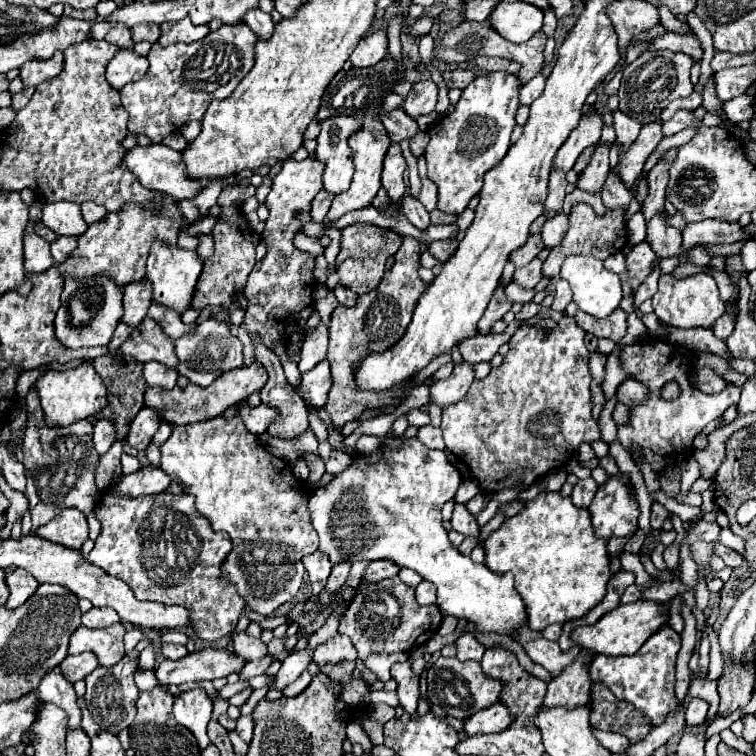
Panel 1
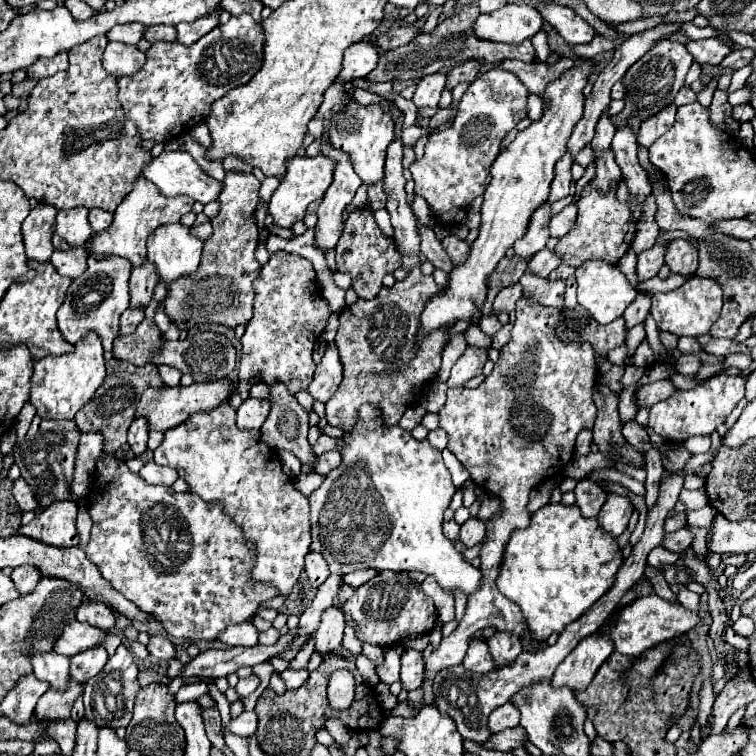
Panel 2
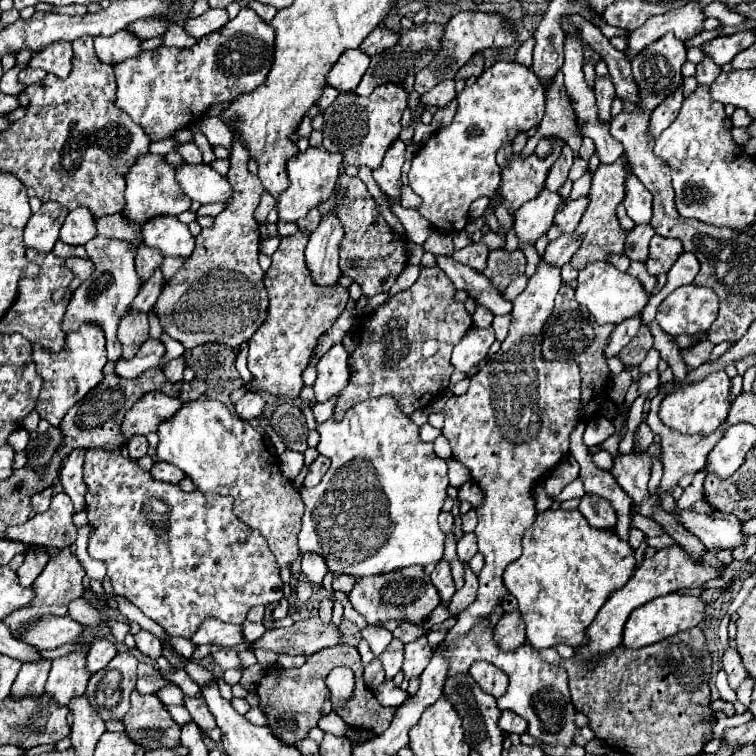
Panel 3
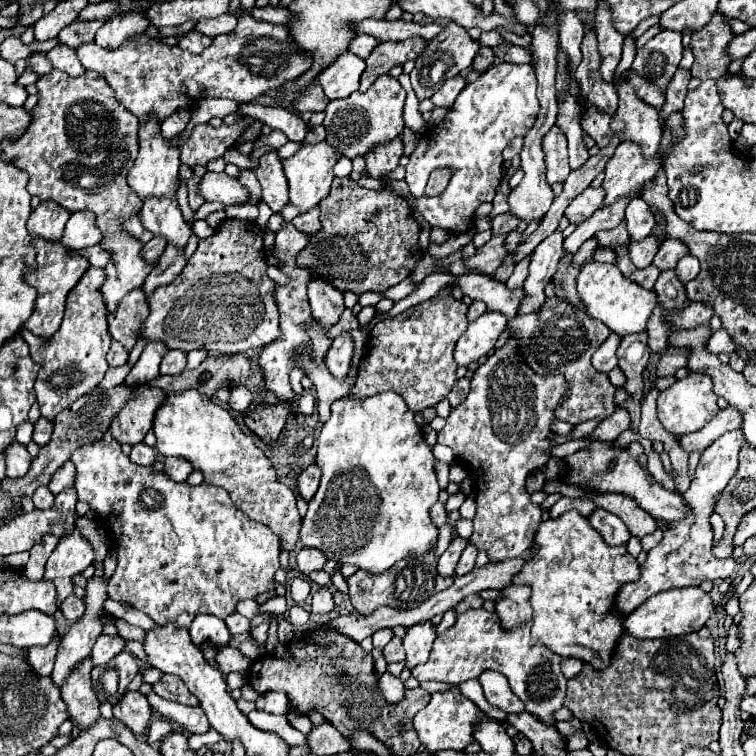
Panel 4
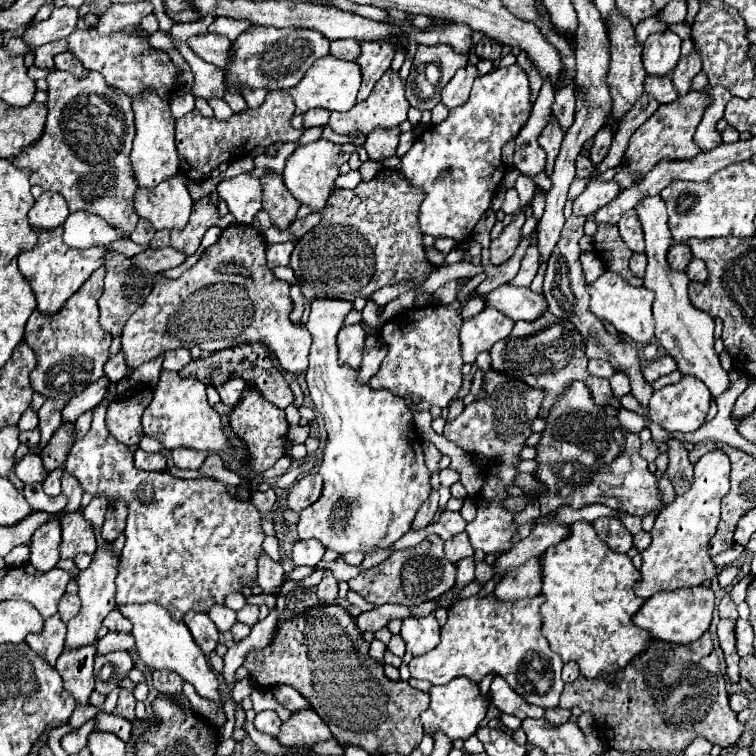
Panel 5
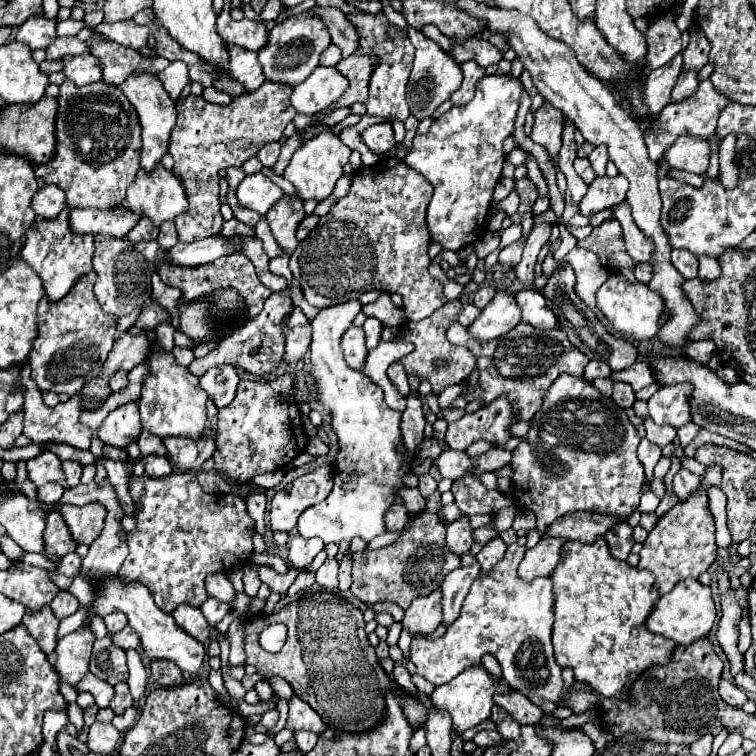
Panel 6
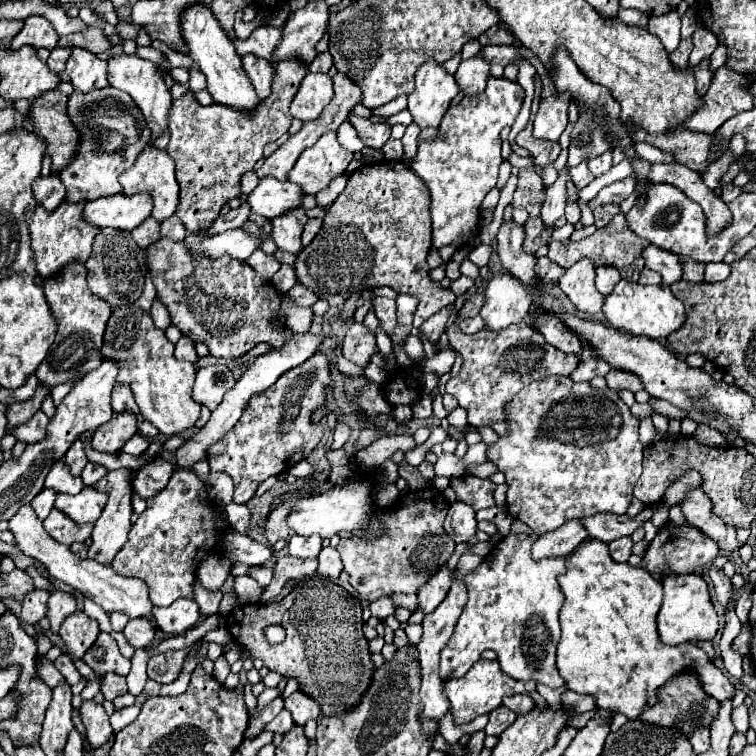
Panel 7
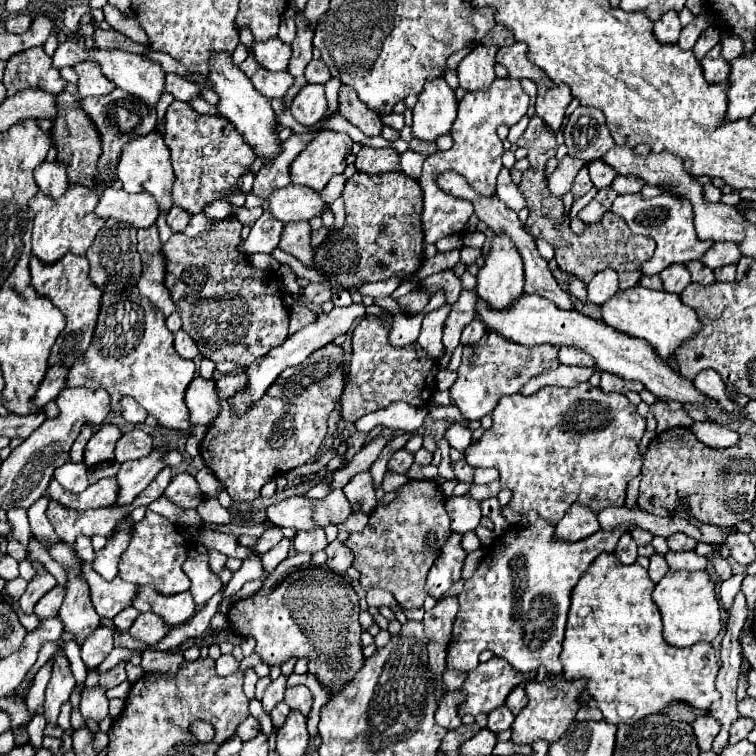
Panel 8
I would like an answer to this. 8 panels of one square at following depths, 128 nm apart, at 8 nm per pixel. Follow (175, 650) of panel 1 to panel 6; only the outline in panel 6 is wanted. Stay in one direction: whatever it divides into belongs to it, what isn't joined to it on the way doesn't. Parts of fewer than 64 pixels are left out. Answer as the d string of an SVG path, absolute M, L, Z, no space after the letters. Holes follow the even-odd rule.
M122 612L108 614L108 616L104 618L104 622L106 622L106 626L108 626L108 634L116 634L118 630L122 630L122 628L128 624L128 620L126 620L126 616L124 616Z

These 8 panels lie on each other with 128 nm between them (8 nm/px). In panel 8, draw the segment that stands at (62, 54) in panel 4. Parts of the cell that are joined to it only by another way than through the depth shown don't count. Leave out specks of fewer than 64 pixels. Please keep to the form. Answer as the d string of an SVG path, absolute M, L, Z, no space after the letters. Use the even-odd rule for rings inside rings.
M78 62L74 66L74 72L78 74L78 94L82 98L86 96L102 96L102 94L110 94L116 86L106 80L106 76L100 72L100 64L98 62Z

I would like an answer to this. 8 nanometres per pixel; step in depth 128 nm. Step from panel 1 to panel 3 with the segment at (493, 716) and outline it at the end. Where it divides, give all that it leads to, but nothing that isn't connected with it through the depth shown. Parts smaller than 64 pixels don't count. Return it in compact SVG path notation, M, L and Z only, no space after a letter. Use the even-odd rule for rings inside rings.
M510 710L502 712L502 716L498 718L498 726L504 732L514 732L514 734L524 734L526 732L526 722L516 712L510 712Z

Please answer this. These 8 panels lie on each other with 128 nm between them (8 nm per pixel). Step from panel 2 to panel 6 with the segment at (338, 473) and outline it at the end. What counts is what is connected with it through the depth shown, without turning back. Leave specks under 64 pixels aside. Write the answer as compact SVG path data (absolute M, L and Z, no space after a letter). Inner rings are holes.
M350 300L344 304L336 304L336 306L328 306L322 308L316 318L312 320L312 346L310 346L310 374L316 382L316 392L318 392L318 402L320 406L324 406L330 412L332 418L332 428L338 436L338 452L336 452L336 460L334 460L334 488L328 494L328 498L324 502L320 502L318 506L310 506L306 508L300 518L298 518L298 532L302 538L320 538L324 544L340 544L342 540L352 540L352 538L362 538L366 542L370 542L372 538L386 534L386 522L384 516L386 512L394 506L394 502L398 500L398 490L404 488L404 476L414 474L412 464L408 462L408 452L400 452L398 448L404 446L402 440L402 430L400 430L400 420L402 414L392 410L386 402L384 402L384 392L382 388L378 388L378 384L374 384L368 376L364 376L358 370L352 370L342 356L342 348L340 348L340 338L342 334L352 326L354 316L362 310L362 304L358 300Z

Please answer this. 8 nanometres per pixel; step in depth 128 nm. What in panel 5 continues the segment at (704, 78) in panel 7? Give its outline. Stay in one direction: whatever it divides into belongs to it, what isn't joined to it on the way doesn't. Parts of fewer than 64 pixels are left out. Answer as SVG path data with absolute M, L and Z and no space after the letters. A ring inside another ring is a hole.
M648 76L644 80L644 92L650 94L652 98L656 98L658 102L662 104L668 104L668 102L674 102L678 98L676 94L676 88L672 86L672 80L666 76L666 78L658 78L658 76Z

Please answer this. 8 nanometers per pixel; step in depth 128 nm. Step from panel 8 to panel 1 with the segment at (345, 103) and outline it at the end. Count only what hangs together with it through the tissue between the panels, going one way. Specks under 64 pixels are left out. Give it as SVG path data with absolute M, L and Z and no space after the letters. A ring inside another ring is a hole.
M390 144L386 158L384 158L384 170L382 170L382 186L386 188L390 200L400 200L406 186L404 186L404 170L406 160L402 156L402 150L398 144ZM404 236L400 250L394 254L396 262L390 270L384 272L384 278L380 280L378 288L370 290L368 294L362 294L358 298L358 304L352 308L346 308L342 304L338 304L330 316L330 342L328 342L328 354L326 360L330 360L330 370L332 370L332 388L328 392L328 402L326 402L326 410L330 412L330 418L334 420L334 424L344 426L350 420L356 420L362 410L366 408L384 408L388 406L388 410L392 410L398 400L402 398L402 390L404 386L396 388L394 392L386 392L386 394L370 394L370 392L358 392L354 386L354 370L358 366L358 362L362 360L362 356L366 356L366 352L372 350L386 350L390 348L396 340L402 338L402 334L406 332L406 326L410 324L412 312L416 308L416 302L420 298L420 294L424 292L424 284L418 278L418 268L420 268L420 242ZM362 436L358 442L356 442L356 448L358 452L372 452L374 448L380 446L380 436Z

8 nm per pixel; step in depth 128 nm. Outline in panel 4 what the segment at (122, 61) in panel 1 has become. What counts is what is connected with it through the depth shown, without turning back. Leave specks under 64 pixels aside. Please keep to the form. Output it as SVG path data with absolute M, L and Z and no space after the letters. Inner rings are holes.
M126 12L126 16L116 16L106 22L98 32L94 42L102 48L122 48L134 36L140 36L148 30L148 20L142 12Z

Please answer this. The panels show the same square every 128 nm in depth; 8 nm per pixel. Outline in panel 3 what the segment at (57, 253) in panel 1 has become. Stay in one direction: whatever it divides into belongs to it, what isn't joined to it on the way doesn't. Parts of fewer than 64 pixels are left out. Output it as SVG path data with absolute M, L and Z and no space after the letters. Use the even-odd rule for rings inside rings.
M70 256L70 258L66 258L66 268L70 268L74 272L74 284L70 286L70 288L74 288L76 284L84 282L92 274L94 264L90 260L86 260L86 258L74 258L74 256Z

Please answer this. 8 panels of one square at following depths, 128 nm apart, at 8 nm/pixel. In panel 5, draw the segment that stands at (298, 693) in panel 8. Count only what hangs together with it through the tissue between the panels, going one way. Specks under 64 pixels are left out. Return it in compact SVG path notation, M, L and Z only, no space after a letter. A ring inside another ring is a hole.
M300 710L282 724L282 732L276 738L286 746L310 750L316 742L332 740L332 732L314 710Z

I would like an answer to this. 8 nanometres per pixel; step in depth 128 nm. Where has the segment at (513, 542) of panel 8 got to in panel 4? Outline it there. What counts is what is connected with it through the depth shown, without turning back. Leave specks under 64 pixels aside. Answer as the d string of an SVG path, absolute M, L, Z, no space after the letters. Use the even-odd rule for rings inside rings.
M466 610L456 616L456 624L434 640L430 658L426 664L420 664L412 670L416 680L436 680L460 684L470 678L476 678L482 670L498 670L502 672L512 692L524 702L524 710L538 716L542 724L556 724L554 712L564 706L566 698L566 678L560 670L560 656L550 652L544 644L532 644L530 624L520 626L512 632L504 632L500 628L500 620L496 612Z

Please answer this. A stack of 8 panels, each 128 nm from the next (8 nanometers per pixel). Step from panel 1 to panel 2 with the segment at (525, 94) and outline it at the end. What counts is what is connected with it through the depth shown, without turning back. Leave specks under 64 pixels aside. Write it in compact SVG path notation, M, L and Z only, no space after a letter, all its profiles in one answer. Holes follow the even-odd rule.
M538 94L528 96L528 116L530 120L538 120L542 116L542 100Z

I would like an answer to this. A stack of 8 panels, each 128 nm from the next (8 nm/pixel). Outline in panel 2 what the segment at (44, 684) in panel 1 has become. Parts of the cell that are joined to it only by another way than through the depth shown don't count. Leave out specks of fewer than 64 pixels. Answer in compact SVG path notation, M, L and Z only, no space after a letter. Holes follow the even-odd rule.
M56 652L32 656L34 676L38 680L46 680L50 684L50 688L54 688L56 692L64 692L66 684L70 684L68 664L70 664L70 660L66 656L56 654Z

